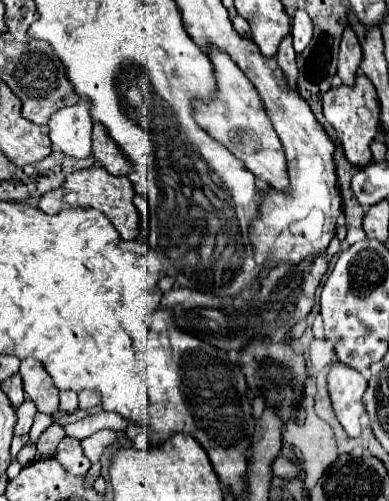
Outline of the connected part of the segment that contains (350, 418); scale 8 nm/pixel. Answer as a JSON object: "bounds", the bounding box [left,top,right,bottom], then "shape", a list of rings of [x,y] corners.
{"bounds":[328,363,368,437],"shape":[[[336,363],[328,373],[328,391],[334,413],[350,437],[358,437],[362,433],[360,417],[366,415],[362,399],[366,389],[368,381],[364,375],[348,369],[346,365]]]}

